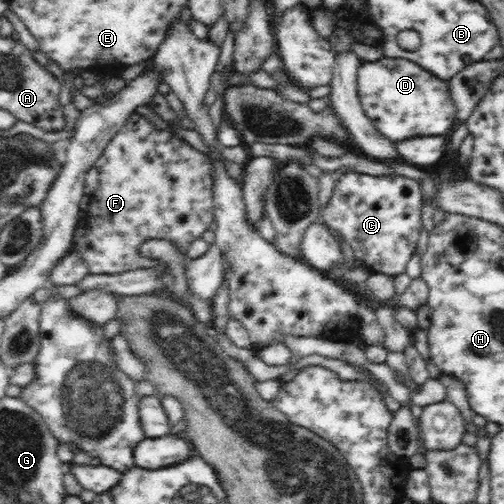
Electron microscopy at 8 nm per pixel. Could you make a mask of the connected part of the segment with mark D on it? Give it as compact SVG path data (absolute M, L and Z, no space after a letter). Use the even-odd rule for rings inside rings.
M382 57L376 62L362 63L357 71L357 94L366 117L393 143L416 136L442 136L457 120L456 106L450 97L449 82L442 81L410 60Z

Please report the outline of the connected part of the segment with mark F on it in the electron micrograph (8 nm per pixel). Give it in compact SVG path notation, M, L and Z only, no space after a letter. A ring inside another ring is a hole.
M137 113L131 115L122 130L106 144L102 156L95 162L95 167L99 171L100 184L90 195L89 205L83 213L86 232L83 236L76 235L73 238L73 246L88 265L89 274L114 274L140 268L168 267L166 261L149 259L142 254L144 240L165 238L186 255L186 246L196 238L202 238L202 234L215 220L212 160L174 133L157 129L144 116Z

